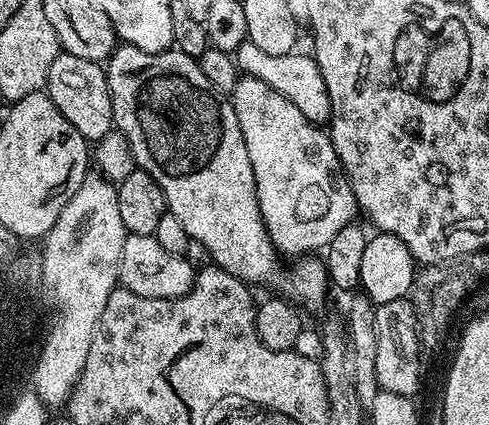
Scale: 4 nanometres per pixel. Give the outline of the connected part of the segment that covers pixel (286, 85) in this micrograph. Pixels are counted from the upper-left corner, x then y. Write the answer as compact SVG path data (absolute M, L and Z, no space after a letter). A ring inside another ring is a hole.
M246 41L233 51L233 57L235 65L246 77L256 78L269 84L269 88L273 88L281 96L285 96L285 100L289 100L294 106L301 108L301 112L310 122L316 124L330 123L331 105L325 88L325 80L321 76L321 68L317 68L314 57L310 53L299 53L292 52L285 56L269 56L269 52L261 52L261 48L257 48L257 44Z

